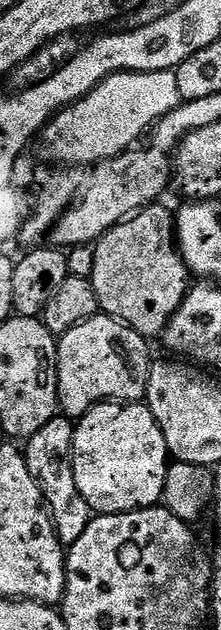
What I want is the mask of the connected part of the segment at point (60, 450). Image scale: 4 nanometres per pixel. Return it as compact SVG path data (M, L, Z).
M58 413L38 433L34 433L26 441L23 448L24 460L38 485L44 494L44 502L52 516L52 524L56 526L56 535L61 543L70 545L86 533L86 525L94 518L94 512L82 497L78 490L78 484L74 481L74 465L72 464L72 442L76 432L76 423L67 415Z

